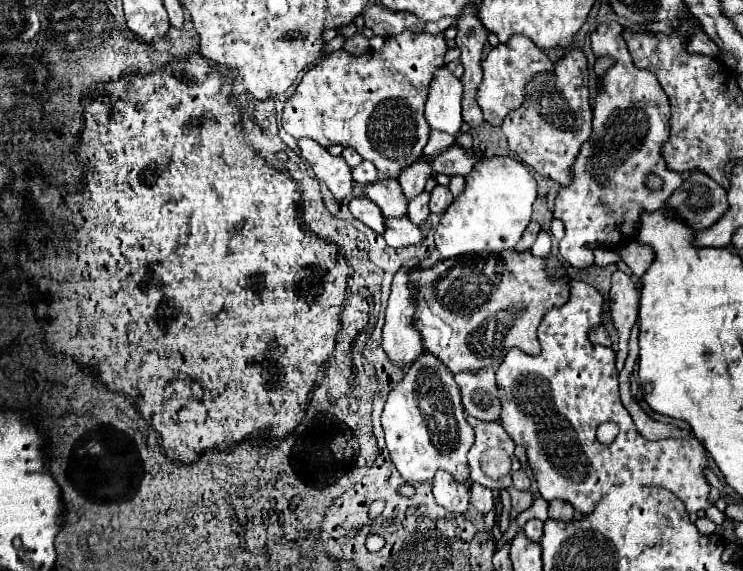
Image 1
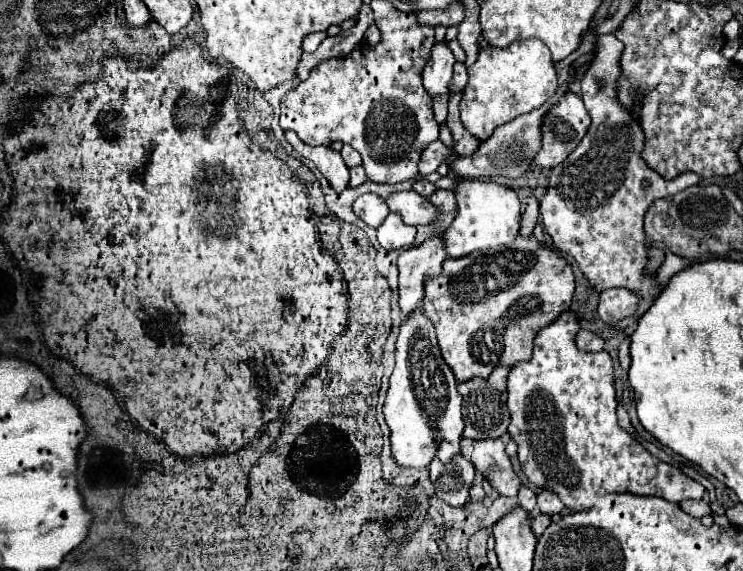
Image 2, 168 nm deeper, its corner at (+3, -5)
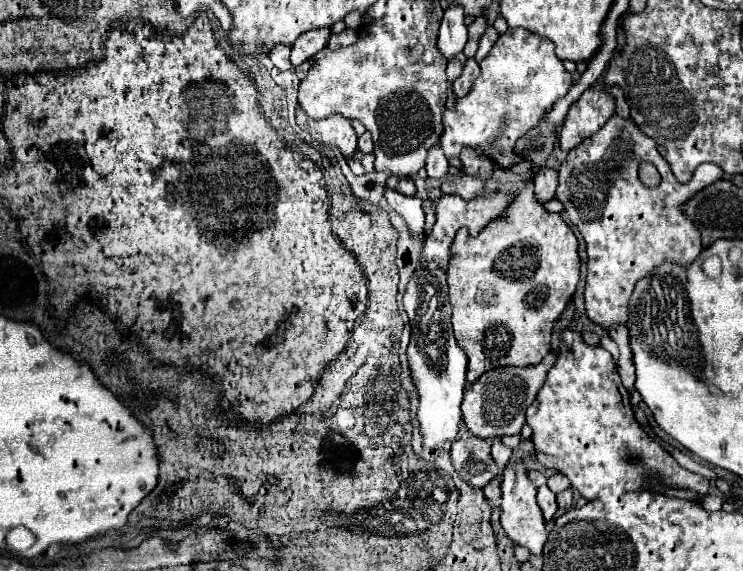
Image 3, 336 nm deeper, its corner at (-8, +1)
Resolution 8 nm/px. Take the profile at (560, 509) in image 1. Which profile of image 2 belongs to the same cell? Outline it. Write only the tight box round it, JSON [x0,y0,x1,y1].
[537,491,563,515]

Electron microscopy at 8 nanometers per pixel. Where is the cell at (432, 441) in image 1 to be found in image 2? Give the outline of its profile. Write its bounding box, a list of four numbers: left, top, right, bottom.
[383,309,463,469]

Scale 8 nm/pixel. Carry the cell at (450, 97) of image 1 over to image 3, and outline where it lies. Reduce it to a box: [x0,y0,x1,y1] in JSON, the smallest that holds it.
[438,5,468,61]

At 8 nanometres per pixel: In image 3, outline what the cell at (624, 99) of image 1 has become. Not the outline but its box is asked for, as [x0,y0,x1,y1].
[556,113,724,329]

